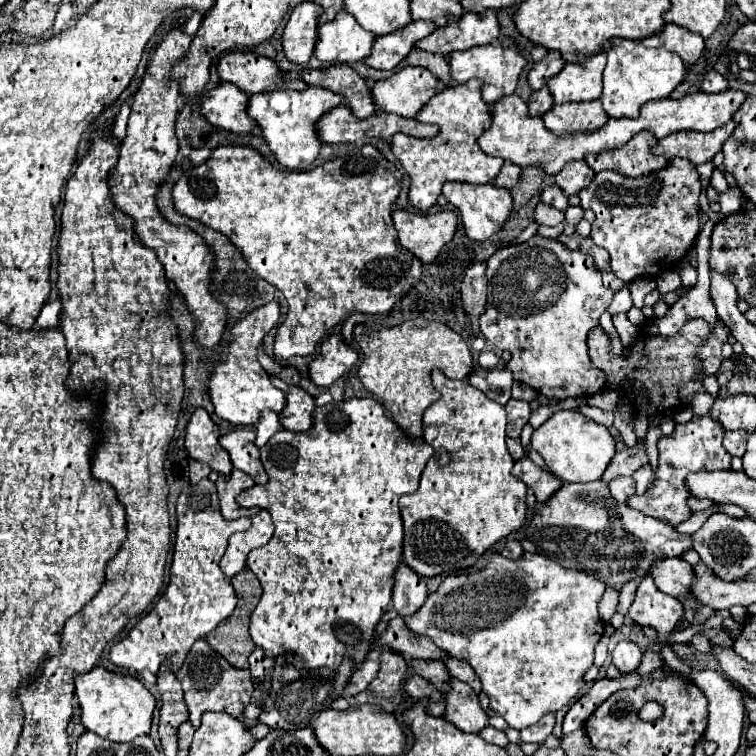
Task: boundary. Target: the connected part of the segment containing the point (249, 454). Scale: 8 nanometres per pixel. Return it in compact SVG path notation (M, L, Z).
M239 427L227 435L221 435L219 443L229 453L235 469L251 475L257 483L263 483L267 479L267 473L259 459L259 449L255 445L255 429L253 427Z

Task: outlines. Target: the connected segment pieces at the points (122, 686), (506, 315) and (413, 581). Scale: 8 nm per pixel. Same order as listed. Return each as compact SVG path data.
M95 667L89 673L75 677L75 695L81 705L83 725L87 727L87 731L93 731L103 739L125 743L151 731L155 697L141 681L131 675L121 675L107 671L105 667Z
M541 235L531 237L525 243L499 247L487 261L487 309L479 317L481 333L495 345L497 351L509 351L511 359L507 369L515 381L529 385L531 389L555 397L591 397L605 387L607 375L593 365L587 347L587 335L599 327L599 317L607 311L615 291L603 287L591 257L581 251L571 251L557 239L545 239Z
M405 563L395 571L395 587L393 587L393 607L401 617L411 617L411 613L419 611L419 605L427 601L429 589L427 583Z

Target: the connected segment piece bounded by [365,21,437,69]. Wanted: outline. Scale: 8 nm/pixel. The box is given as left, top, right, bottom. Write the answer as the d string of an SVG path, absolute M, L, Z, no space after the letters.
M413 21L405 29L377 37L373 53L365 63L373 69L395 69L415 47L415 41L431 35L437 29L433 21Z

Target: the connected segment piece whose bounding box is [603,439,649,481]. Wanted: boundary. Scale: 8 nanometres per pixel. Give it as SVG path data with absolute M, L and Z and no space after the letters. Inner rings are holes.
M645 439L637 441L635 447L627 447L627 449L619 451L611 459L611 465L607 467L607 473L603 475L603 481L611 481L615 477L629 477L629 475L633 475L643 465L649 465L647 449L645 449Z

